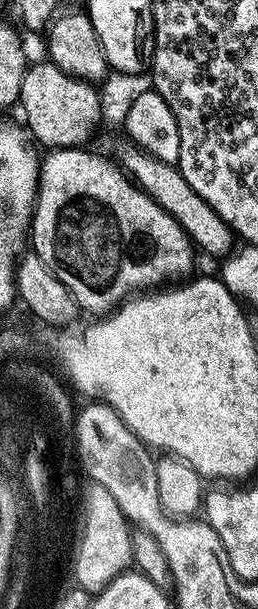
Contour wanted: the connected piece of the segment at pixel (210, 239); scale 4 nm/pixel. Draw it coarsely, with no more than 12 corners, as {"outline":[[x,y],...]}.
{"outline":[[123,141],[116,162],[199,252],[225,257],[234,230],[165,163]]}

